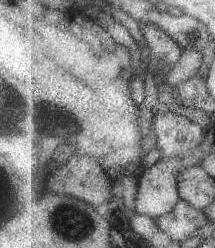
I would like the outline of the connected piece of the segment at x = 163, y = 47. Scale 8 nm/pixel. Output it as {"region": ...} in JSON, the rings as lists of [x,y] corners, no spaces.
{"region":[[[140,22],[140,29],[146,43],[150,47],[149,55],[156,57],[159,61],[164,61],[170,65],[175,66],[184,55],[185,50],[182,49],[182,45],[178,45],[167,31],[164,31],[160,26],[157,26],[154,22],[146,24]]]}

